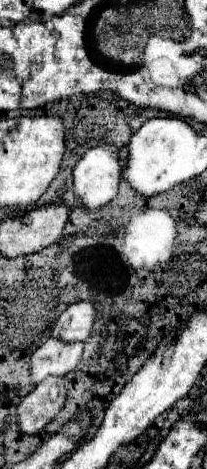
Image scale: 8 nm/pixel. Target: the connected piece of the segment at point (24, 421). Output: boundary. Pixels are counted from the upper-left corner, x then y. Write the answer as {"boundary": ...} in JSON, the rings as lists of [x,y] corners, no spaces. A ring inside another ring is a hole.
{"boundary":[[[46,378],[16,408],[16,422],[22,434],[38,434],[62,408],[66,388],[62,378]]]}

